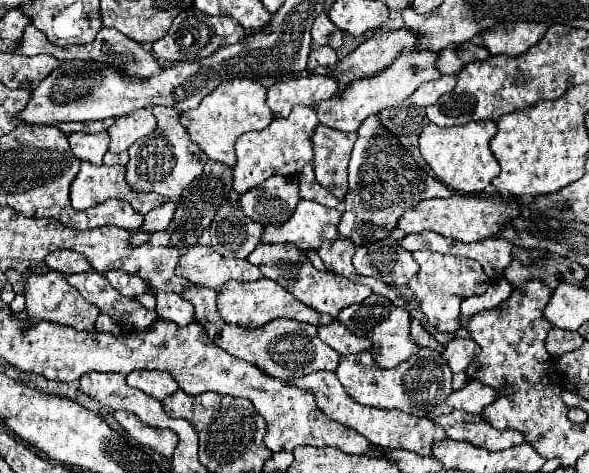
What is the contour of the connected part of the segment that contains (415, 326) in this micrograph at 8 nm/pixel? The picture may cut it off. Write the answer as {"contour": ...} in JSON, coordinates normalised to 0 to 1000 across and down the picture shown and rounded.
{"contour":[[[706,672],[699,677],[696,715],[699,715],[699,719],[703,719],[703,727],[710,727],[710,732],[727,732],[727,736],[737,736],[740,744],[750,744],[750,740],[754,740],[754,732],[750,732],[750,727],[744,727],[744,723],[733,715],[733,706],[727,706],[727,702],[723,702],[723,693],[720,693]]]}

